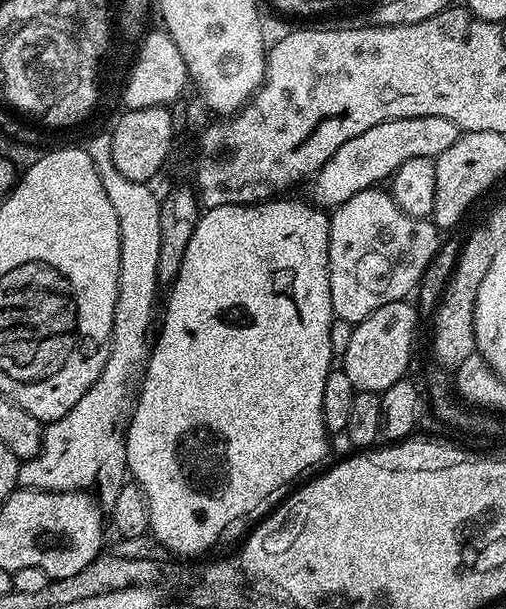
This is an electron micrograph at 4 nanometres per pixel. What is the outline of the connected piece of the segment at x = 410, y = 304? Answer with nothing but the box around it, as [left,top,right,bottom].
[343,300,418,393]

